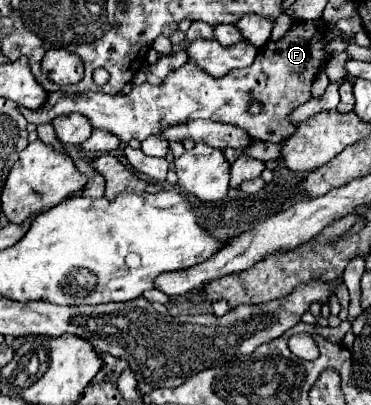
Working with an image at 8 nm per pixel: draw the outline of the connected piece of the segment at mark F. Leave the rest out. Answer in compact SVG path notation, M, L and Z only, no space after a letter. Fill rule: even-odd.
M316 20L316 22L294 22L290 26L290 30L284 34L284 38L280 38L278 42L268 42L266 46L262 46L258 50L256 62L248 68L240 68L240 70L232 70L228 72L224 78L212 78L210 74L206 74L200 66L196 66L194 62L186 62L182 68L176 68L174 72L170 72L162 84L158 86L150 86L148 82L134 86L130 94L126 96L112 96L112 94L104 94L104 92L82 92L82 94L62 94L60 92L52 92L46 100L46 104L40 110L22 110L26 120L32 124L48 124L54 118L62 116L62 114L72 114L72 112L80 112L84 114L94 128L104 128L116 136L120 136L122 142L130 142L132 138L138 138L140 142L146 140L148 136L154 136L158 132L164 132L168 126L176 126L176 124L186 124L188 120L198 120L198 118L208 118L208 120L216 120L216 122L226 122L238 128L244 128L254 140L262 140L262 142L284 142L288 140L294 132L296 132L296 124L290 120L290 112L302 104L306 104L310 100L310 86L314 82L314 74L318 74L324 68L324 62L328 58L326 52L326 36L328 26L324 26L324 20ZM250 102L260 102L262 104L262 112L260 116L250 116L248 106Z

